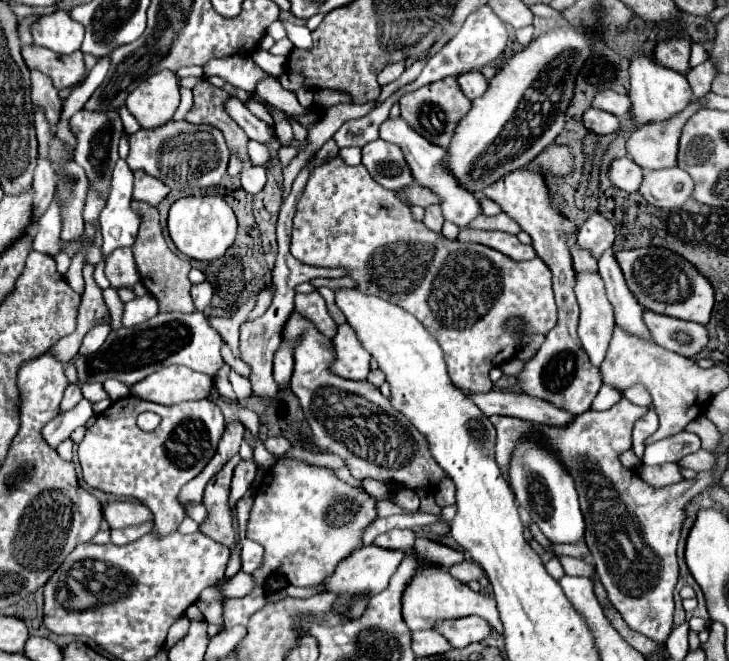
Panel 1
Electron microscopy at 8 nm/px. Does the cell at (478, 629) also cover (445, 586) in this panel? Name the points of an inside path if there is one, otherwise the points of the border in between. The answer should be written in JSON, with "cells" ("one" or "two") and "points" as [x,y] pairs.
{"cells":"two","points":[[434,629],[441,621],[462,619],[476,615],[486,619],[495,628],[495,631]]}

